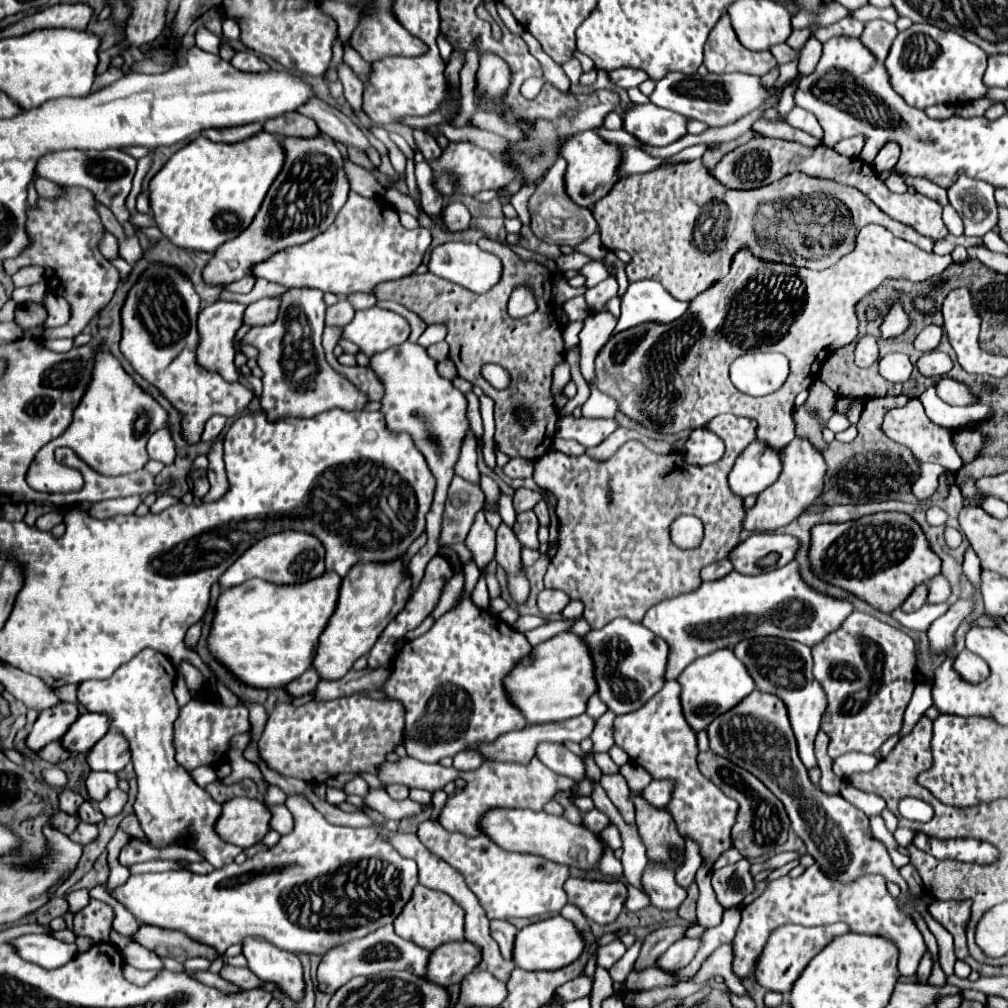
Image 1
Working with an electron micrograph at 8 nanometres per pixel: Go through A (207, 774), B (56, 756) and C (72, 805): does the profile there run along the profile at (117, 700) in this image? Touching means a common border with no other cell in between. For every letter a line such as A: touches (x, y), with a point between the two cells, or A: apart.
A: touches (195, 781)
B: apart
C: apart

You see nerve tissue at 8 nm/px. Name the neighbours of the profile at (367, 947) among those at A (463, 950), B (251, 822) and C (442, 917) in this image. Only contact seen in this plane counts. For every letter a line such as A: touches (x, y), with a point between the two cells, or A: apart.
A: touches (426, 964)
B: apart
C: touches (409, 940)

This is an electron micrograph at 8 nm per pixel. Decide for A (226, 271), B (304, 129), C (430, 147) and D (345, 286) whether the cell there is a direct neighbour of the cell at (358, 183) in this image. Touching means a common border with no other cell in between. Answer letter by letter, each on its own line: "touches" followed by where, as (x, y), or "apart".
A: touches (345, 174)
B: apart
C: apart
D: touches (366, 195)

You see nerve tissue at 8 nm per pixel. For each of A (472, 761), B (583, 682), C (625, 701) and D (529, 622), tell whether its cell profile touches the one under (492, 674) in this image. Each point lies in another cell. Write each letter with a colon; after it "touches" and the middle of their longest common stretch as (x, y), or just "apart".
A: touches (461, 751)
B: touches (504, 690)
C: apart
D: touches (518, 630)

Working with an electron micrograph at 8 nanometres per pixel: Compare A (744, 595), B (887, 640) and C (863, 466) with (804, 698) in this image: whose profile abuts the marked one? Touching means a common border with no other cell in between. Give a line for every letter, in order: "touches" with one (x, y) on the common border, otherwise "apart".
A: touches (775, 636)
B: touches (820, 687)
C: apart

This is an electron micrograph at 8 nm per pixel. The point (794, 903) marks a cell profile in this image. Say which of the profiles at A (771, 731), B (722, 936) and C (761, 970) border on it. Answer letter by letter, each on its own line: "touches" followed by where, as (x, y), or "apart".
A: touches (850, 882)
B: touches (738, 926)
C: touches (798, 925)

